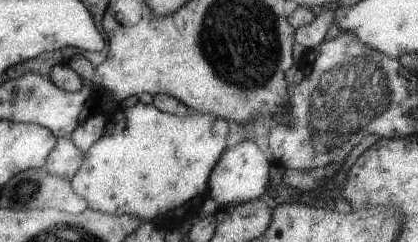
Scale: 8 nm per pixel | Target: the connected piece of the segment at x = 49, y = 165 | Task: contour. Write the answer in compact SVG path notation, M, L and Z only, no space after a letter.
M62 136L55 138L54 147L47 155L42 169L63 180L70 181L82 160L83 151L72 143L70 136Z

